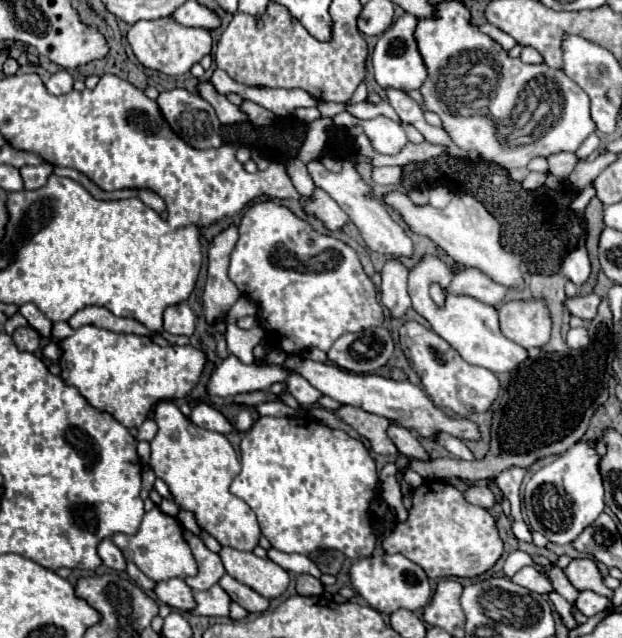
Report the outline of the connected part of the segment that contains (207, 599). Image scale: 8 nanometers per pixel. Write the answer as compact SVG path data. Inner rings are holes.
M214 584L212 588L204 590L204 592L192 592L194 594L194 610L192 614L196 616L228 616L230 614L230 596L218 586Z

